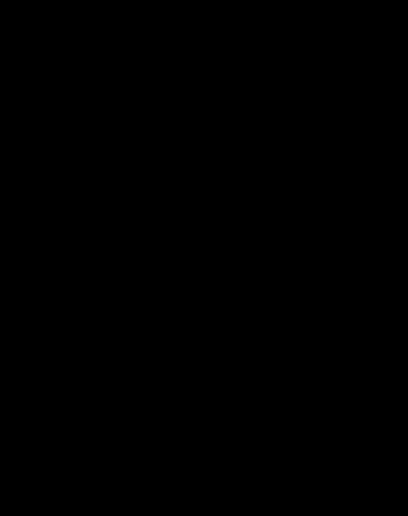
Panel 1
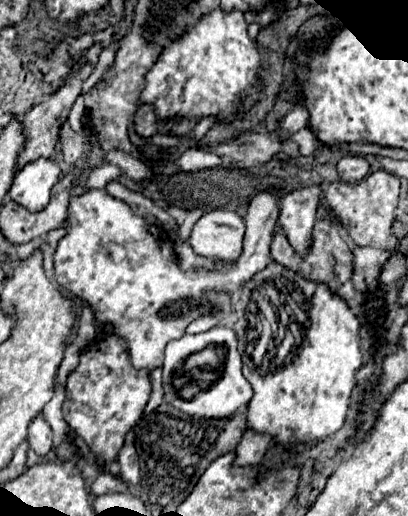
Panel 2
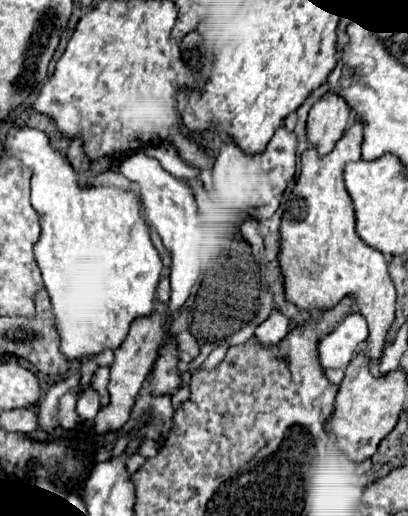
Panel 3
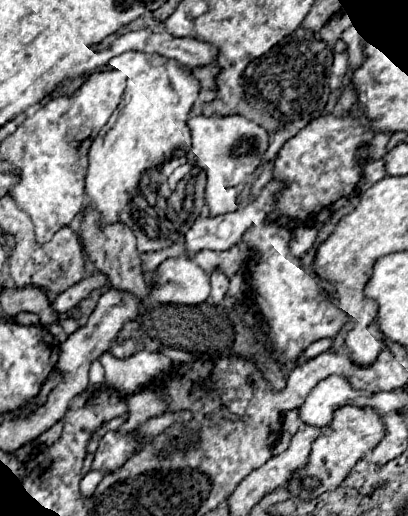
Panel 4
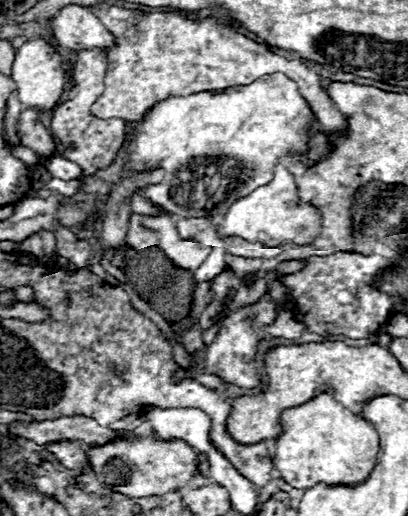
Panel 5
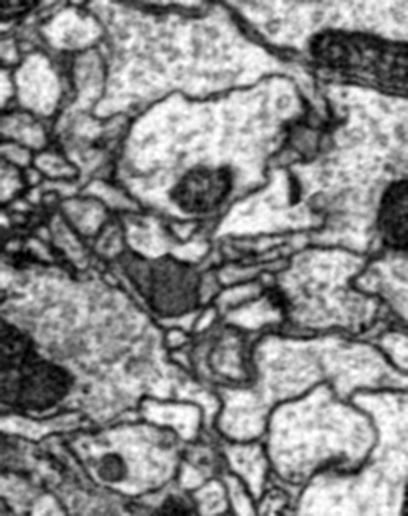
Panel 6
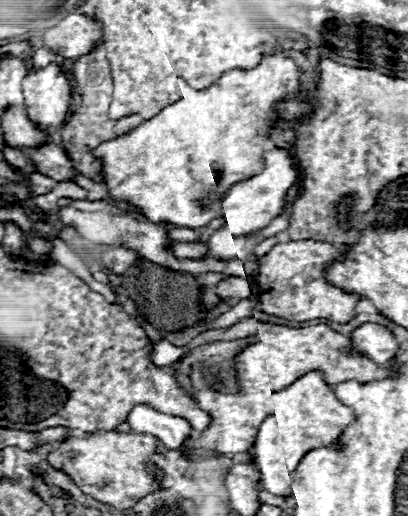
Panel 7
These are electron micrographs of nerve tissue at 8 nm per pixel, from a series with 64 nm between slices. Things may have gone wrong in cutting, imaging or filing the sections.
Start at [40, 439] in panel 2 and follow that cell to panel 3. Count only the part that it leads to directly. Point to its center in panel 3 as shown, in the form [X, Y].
[327, 124]

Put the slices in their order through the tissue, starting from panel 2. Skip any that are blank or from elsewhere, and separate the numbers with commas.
2, 4, 5, 6, 7, 3

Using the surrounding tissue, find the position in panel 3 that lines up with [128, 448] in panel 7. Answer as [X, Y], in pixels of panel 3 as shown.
[364, 373]

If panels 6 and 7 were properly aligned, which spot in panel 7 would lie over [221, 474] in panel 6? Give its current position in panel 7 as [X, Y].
[216, 488]

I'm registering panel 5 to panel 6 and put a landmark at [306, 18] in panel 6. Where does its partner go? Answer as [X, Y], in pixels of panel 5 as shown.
[303, 16]

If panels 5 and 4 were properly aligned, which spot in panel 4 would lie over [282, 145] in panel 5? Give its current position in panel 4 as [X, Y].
[168, 106]

